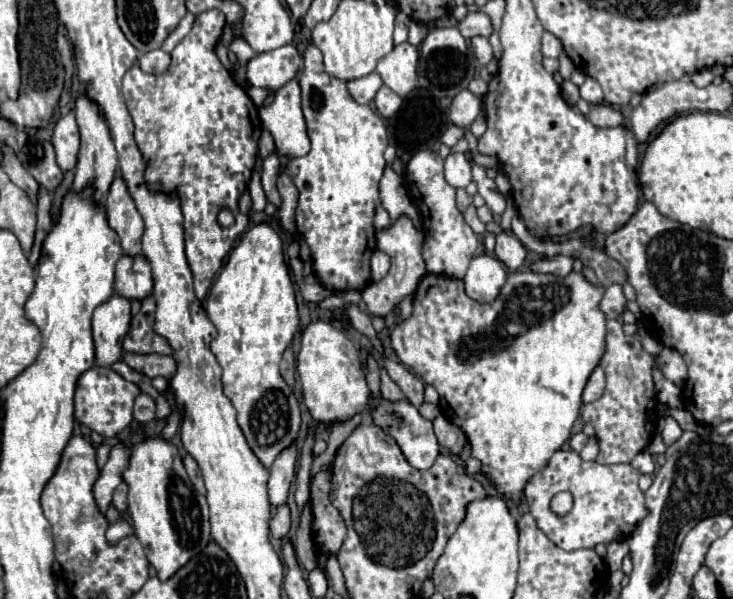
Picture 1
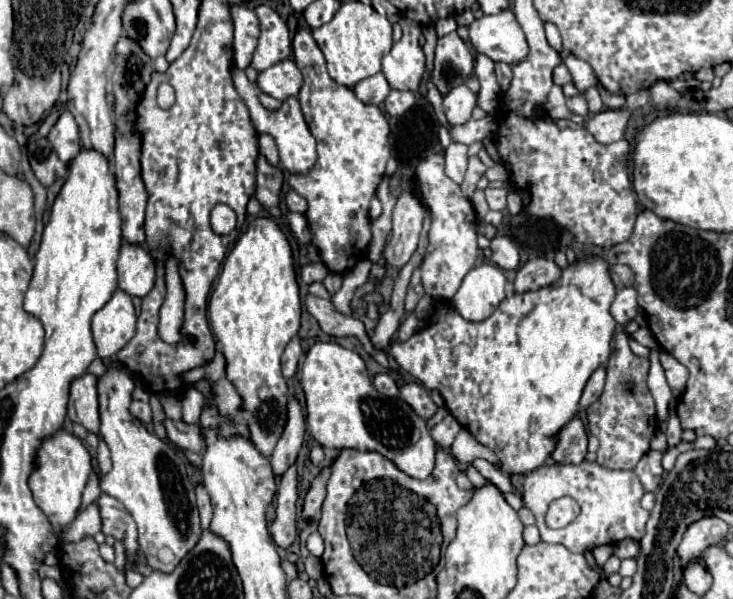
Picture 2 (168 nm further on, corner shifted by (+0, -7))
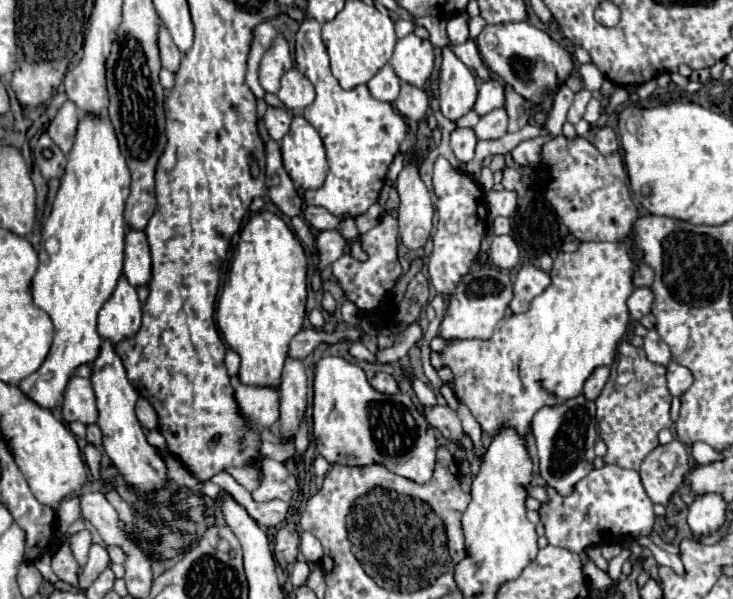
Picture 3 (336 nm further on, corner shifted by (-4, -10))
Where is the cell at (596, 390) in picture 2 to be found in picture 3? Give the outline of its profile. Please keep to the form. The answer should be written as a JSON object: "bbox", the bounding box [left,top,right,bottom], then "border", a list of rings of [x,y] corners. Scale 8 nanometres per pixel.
{"bbox":[584,366,610,400],"border":[[[600,366],[600,368],[596,368],[596,372],[592,372],[592,376],[584,384],[586,400],[596,400],[600,396],[600,392],[608,380],[608,374],[610,374],[608,366]]]}

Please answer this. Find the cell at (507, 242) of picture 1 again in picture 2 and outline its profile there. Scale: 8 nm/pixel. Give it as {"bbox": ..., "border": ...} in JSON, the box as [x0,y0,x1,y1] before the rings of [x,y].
{"bbox":[490,235,520,269],"border":[[[497,235],[490,241],[490,261],[502,269],[516,269],[520,263],[519,246],[509,235]]]}

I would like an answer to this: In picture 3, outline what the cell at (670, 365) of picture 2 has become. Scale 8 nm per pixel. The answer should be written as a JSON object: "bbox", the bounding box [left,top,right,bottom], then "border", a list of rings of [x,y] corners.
{"bbox":[668,362,692,396],"border":[[[678,362],[668,364],[668,390],[672,396],[682,396],[692,386],[692,374],[688,368],[680,366]]]}

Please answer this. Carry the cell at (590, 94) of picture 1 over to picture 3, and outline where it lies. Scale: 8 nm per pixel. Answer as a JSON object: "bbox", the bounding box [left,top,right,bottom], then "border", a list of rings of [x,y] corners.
{"bbox":[584,98,602,124],"border":[[[592,98],[592,100],[590,100],[590,104],[588,104],[588,108],[586,108],[584,120],[586,120],[586,122],[590,122],[590,124],[594,124],[594,122],[600,118],[600,112],[602,112],[600,102],[598,102],[596,98]]]}

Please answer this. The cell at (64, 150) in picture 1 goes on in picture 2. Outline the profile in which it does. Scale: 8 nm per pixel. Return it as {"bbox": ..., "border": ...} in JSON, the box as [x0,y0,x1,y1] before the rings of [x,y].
{"bbox":[48,111,82,163],"border":[[[62,111],[62,115],[56,121],[56,125],[48,133],[48,141],[52,143],[54,151],[58,153],[58,157],[64,163],[68,163],[70,159],[74,159],[76,153],[82,149],[80,147],[78,125],[76,125],[76,121],[74,121],[74,117],[72,117],[70,111]]]}

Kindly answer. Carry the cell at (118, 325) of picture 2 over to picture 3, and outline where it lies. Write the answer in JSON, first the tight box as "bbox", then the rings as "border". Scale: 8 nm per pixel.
{"bbox":[98,276,142,344],"border":[[[122,276],[114,294],[98,314],[98,334],[108,342],[118,344],[140,330],[140,320],[142,306],[138,302],[136,288],[132,288]]]}

